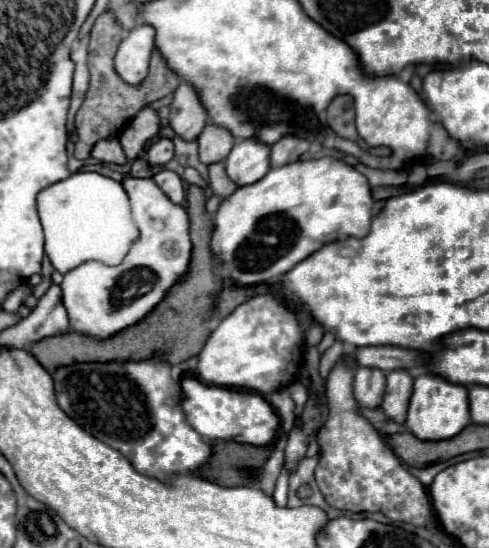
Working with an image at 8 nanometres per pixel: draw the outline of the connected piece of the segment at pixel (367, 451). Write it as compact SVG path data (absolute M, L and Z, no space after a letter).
M336 365L328 375L326 397L330 405L328 421L320 427L318 445L320 461L316 467L316 483L330 507L350 513L384 513L390 521L410 523L416 527L438 527L432 503L424 485L412 477L396 459L392 449L382 441L380 433L368 419L358 413L352 397L352 371Z

